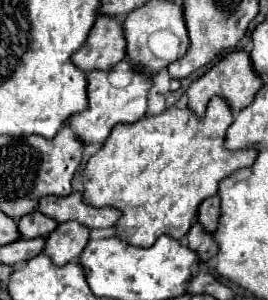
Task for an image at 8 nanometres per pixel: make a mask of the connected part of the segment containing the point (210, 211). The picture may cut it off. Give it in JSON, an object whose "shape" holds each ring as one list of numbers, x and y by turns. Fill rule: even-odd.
{"shape":[[214,195,206,201,202,201,202,205,198,209,198,221,204,225,206,231,214,233,218,227,218,219,220,219,220,197]]}

